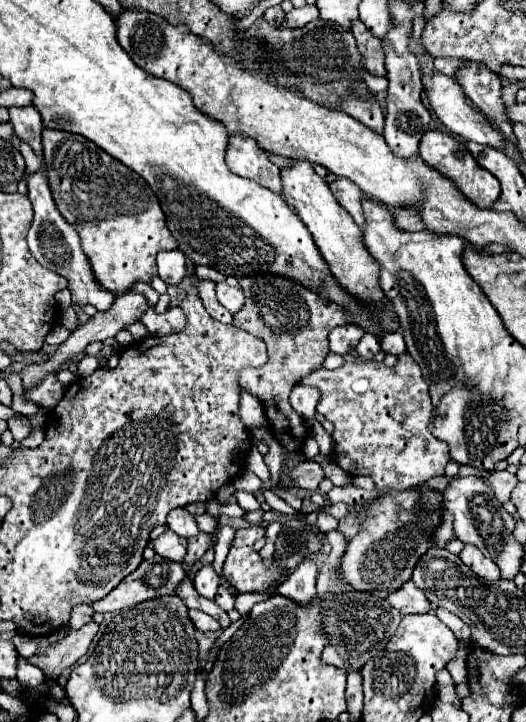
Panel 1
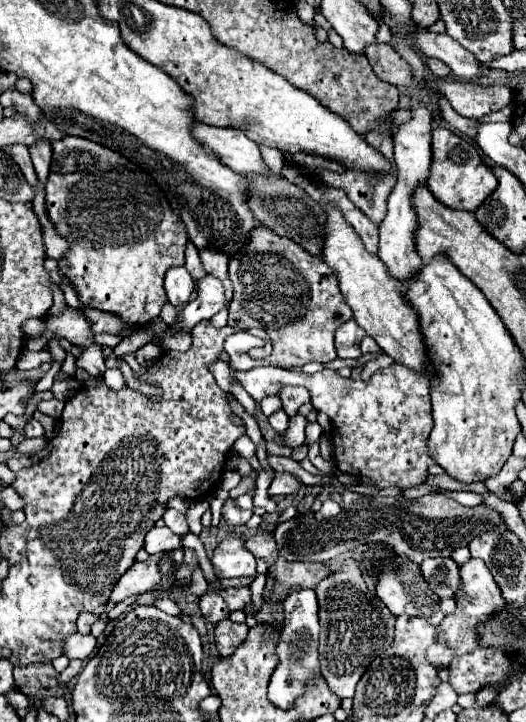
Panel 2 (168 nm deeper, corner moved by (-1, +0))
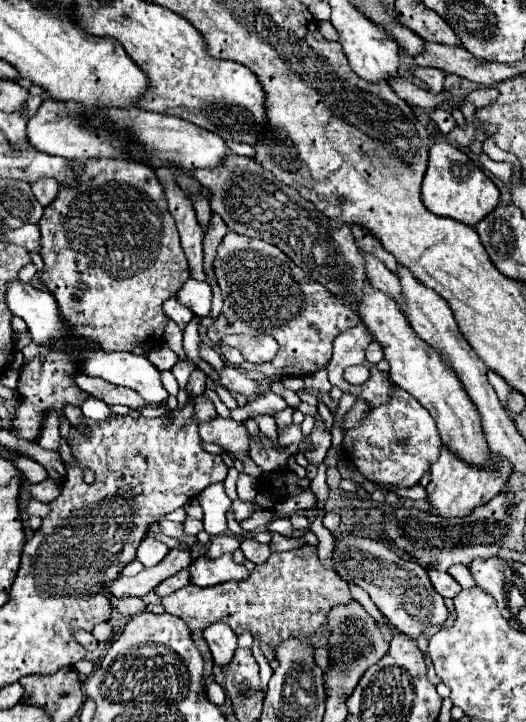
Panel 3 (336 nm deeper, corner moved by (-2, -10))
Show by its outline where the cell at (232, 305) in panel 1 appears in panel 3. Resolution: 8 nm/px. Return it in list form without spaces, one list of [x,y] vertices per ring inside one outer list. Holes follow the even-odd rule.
[[[188,280],[180,290],[178,290],[178,300],[186,304],[188,308],[194,310],[198,318],[206,318],[212,308],[212,288],[208,282],[198,282],[198,280]]]

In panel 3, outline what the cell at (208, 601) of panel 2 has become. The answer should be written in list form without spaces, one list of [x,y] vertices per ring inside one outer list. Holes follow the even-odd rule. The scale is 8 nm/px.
[[[212,622],[208,628],[204,628],[202,634],[210,646],[214,662],[218,666],[226,666],[234,656],[234,648],[238,646],[236,634],[232,632],[232,628],[224,622]]]

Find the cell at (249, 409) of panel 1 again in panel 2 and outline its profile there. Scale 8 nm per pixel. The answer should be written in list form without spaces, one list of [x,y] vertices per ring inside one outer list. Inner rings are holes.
[[[217,360],[217,362],[213,362],[213,366],[209,370],[213,370],[213,376],[215,376],[217,384],[221,386],[221,390],[231,390],[231,382],[235,382],[235,380],[233,380],[233,372],[229,370],[227,362]]]

